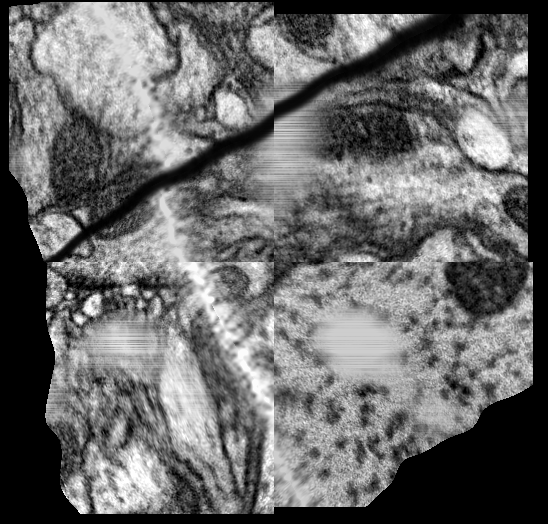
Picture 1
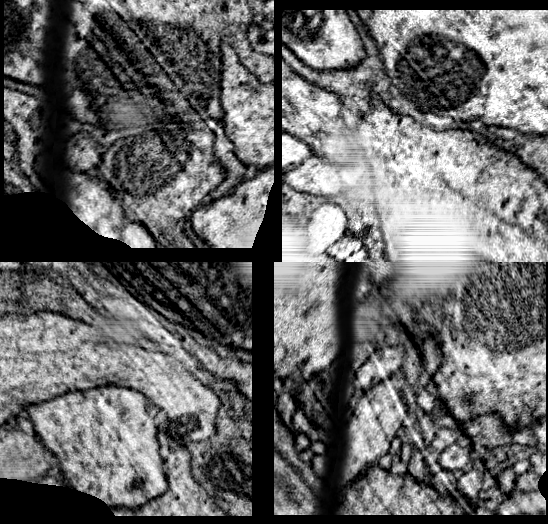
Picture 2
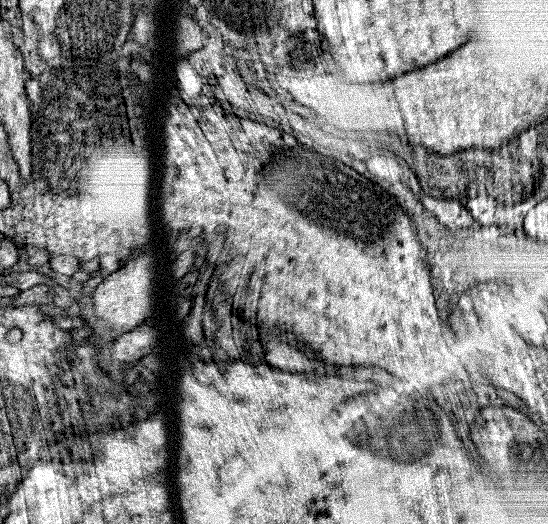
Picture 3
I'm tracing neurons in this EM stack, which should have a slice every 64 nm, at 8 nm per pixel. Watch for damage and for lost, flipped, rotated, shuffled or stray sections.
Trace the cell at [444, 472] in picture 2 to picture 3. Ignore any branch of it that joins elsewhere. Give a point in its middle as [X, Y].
[33, 256]

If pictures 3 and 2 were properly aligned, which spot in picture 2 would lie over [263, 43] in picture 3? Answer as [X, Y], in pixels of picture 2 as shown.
[209, 441]

